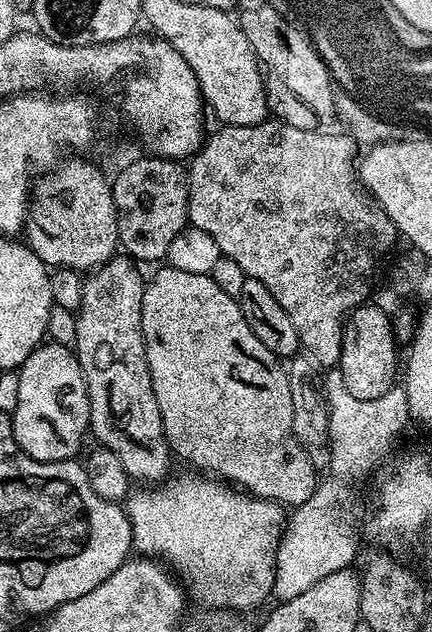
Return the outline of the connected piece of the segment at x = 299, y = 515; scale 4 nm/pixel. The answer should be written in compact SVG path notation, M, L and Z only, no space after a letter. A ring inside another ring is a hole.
M394 384L379 400L355 400L351 392L337 388L334 394L327 398L329 404L329 439L331 440L331 464L327 467L329 474L318 481L311 500L296 507L288 519L285 532L281 536L281 543L277 549L277 563L275 564L275 584L273 594L280 601L286 602L307 588L315 588L319 580L331 576L340 570L348 570L357 558L357 514L353 505L357 502L357 489L365 482L365 477L381 462L381 457L389 450L393 442L393 434L397 434L405 425L410 425L409 405L404 385Z

